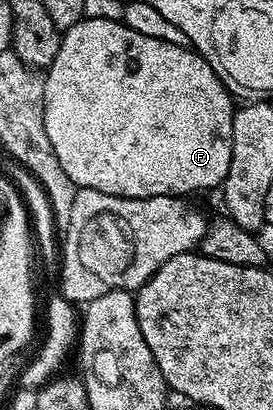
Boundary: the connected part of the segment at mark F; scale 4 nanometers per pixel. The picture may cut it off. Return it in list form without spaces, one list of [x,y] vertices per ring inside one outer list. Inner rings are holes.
[[[83,17],[73,28],[62,31],[53,64],[46,67],[43,79],[45,88],[45,136],[53,144],[61,168],[69,175],[69,180],[81,190],[96,190],[109,196],[122,198],[156,198],[157,196],[188,196],[194,190],[211,190],[222,187],[229,172],[229,160],[233,156],[233,116],[237,109],[233,95],[228,92],[223,79],[213,72],[213,68],[199,55],[199,51],[190,45],[169,44],[169,40],[156,40],[154,36],[141,36],[133,32],[123,21],[109,19],[91,19]]]

